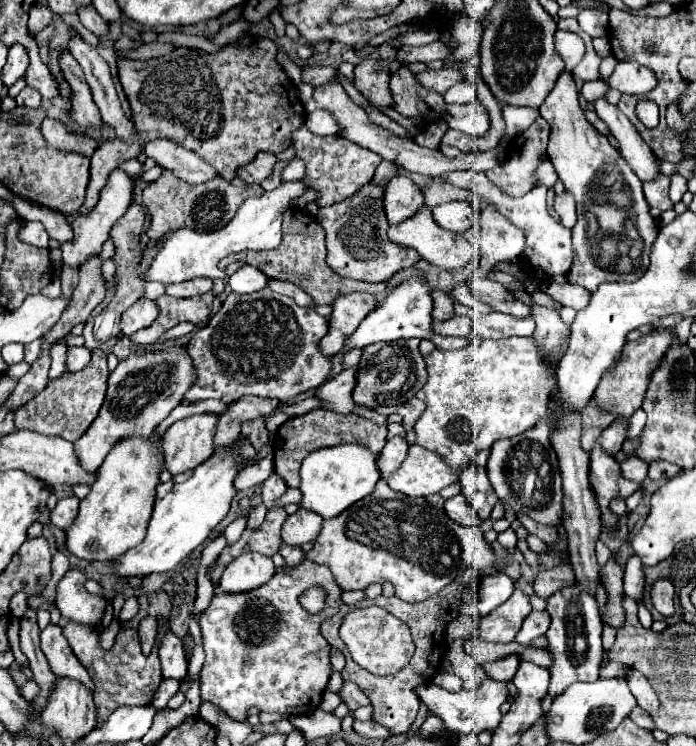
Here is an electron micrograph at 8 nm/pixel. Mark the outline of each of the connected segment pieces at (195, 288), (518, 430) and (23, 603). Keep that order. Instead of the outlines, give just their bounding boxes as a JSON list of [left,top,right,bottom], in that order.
[[166,278,212,298],[414,338,554,470],[10,592,28,618]]

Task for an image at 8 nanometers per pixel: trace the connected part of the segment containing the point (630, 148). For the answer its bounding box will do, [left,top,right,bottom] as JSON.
[594,98,660,182]

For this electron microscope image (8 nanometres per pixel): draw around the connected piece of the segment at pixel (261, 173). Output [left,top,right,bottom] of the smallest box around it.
[240,152,276,182]

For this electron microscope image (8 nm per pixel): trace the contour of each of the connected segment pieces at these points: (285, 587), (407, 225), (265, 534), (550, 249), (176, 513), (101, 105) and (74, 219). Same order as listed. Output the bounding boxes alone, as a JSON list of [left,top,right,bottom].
[[200,560,342,720],[388,206,476,270],[210,508,288,584],[443,170,572,282],[112,446,240,580],[70,36,136,138],[60,170,134,268]]

